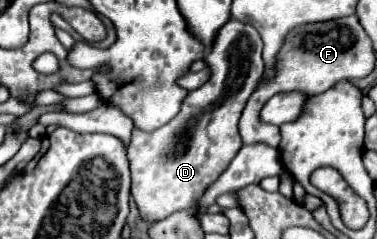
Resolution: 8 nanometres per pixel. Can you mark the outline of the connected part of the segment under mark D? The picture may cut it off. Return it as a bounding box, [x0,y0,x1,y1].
[127,20,263,222]

